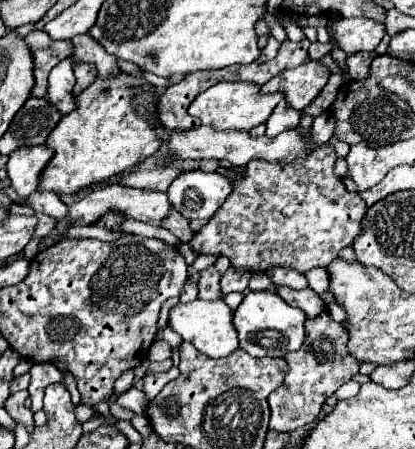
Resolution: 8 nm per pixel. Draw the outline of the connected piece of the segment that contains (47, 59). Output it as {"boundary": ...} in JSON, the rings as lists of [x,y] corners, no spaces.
{"boundary":[[[33,31],[23,41],[29,45],[31,55],[33,55],[33,77],[35,77],[35,87],[31,91],[33,97],[45,97],[47,91],[47,77],[49,71],[61,61],[71,57],[73,47],[69,41],[55,41],[45,35],[45,31]]]}

